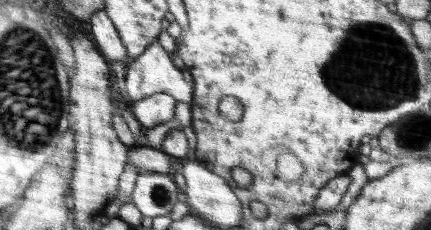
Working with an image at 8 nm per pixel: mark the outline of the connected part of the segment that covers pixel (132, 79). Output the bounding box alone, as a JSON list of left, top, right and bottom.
[125,39,194,104]

